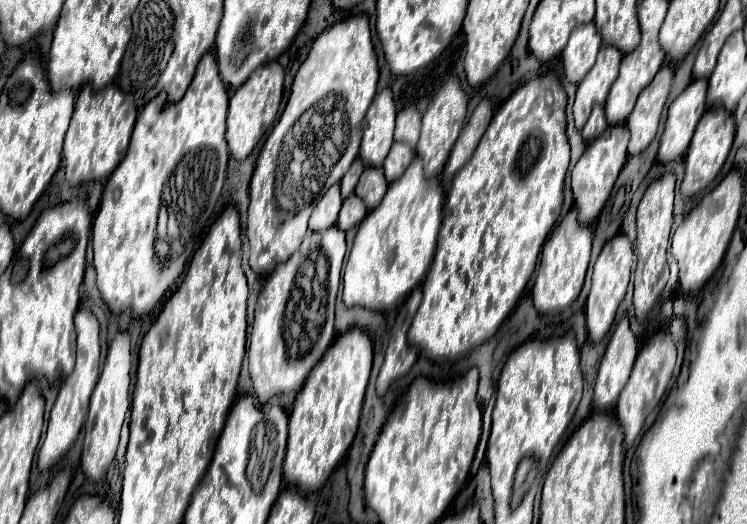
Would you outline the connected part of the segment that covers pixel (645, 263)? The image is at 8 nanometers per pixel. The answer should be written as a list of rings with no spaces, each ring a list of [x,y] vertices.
[[[665,174],[659,180],[651,182],[639,208],[637,208],[637,268],[635,268],[635,316],[639,322],[647,318],[647,314],[653,310],[657,304],[667,278],[669,278],[669,268],[667,268],[667,246],[669,246],[669,232],[673,224],[673,190],[675,190],[675,176]]]

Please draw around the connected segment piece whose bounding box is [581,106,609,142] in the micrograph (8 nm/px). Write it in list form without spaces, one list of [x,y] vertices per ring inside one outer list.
[[[595,106],[593,112],[591,112],[591,118],[587,120],[587,124],[585,124],[585,128],[581,130],[581,134],[583,134],[585,142],[593,142],[595,138],[599,138],[599,136],[605,132],[607,126],[609,126],[609,124],[607,124],[603,106]]]

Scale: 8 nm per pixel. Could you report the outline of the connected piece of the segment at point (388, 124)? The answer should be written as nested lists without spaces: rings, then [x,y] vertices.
[[[389,88],[381,90],[375,100],[371,102],[371,108],[367,110],[365,116],[365,126],[367,130],[363,130],[363,142],[361,142],[361,150],[359,150],[359,158],[363,160],[365,166],[381,166],[391,144],[393,144],[393,128],[395,128],[395,102],[393,102],[393,94]]]

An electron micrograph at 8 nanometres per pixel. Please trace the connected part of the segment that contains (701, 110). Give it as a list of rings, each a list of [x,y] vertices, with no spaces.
[[[693,80],[683,94],[679,94],[669,106],[669,116],[665,122],[665,132],[661,136],[657,160],[667,164],[681,160],[699,118],[705,114],[707,80]]]

